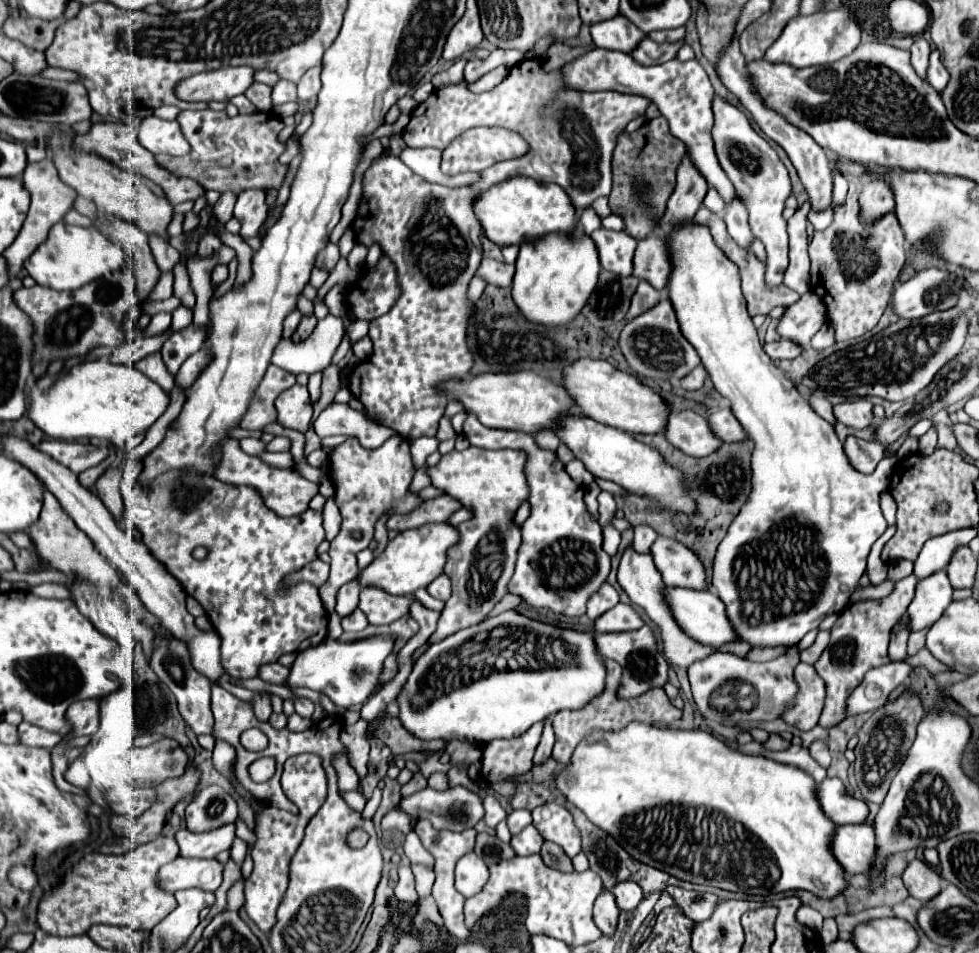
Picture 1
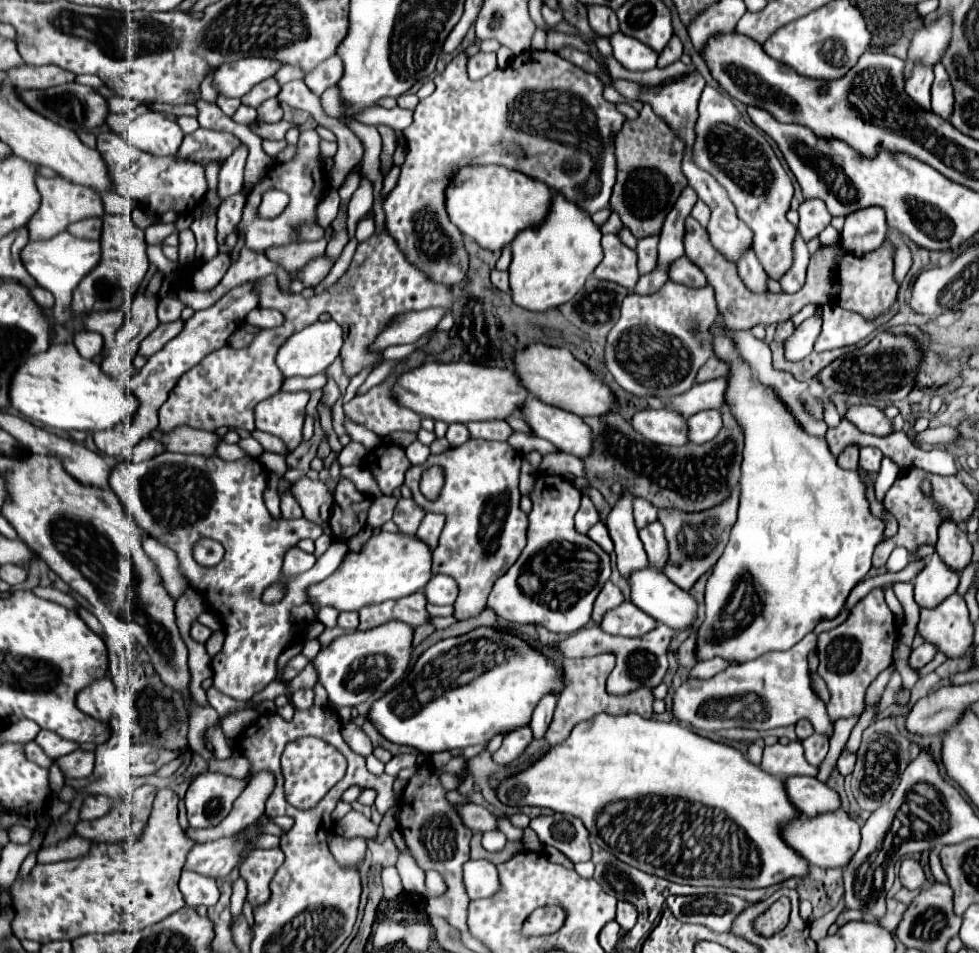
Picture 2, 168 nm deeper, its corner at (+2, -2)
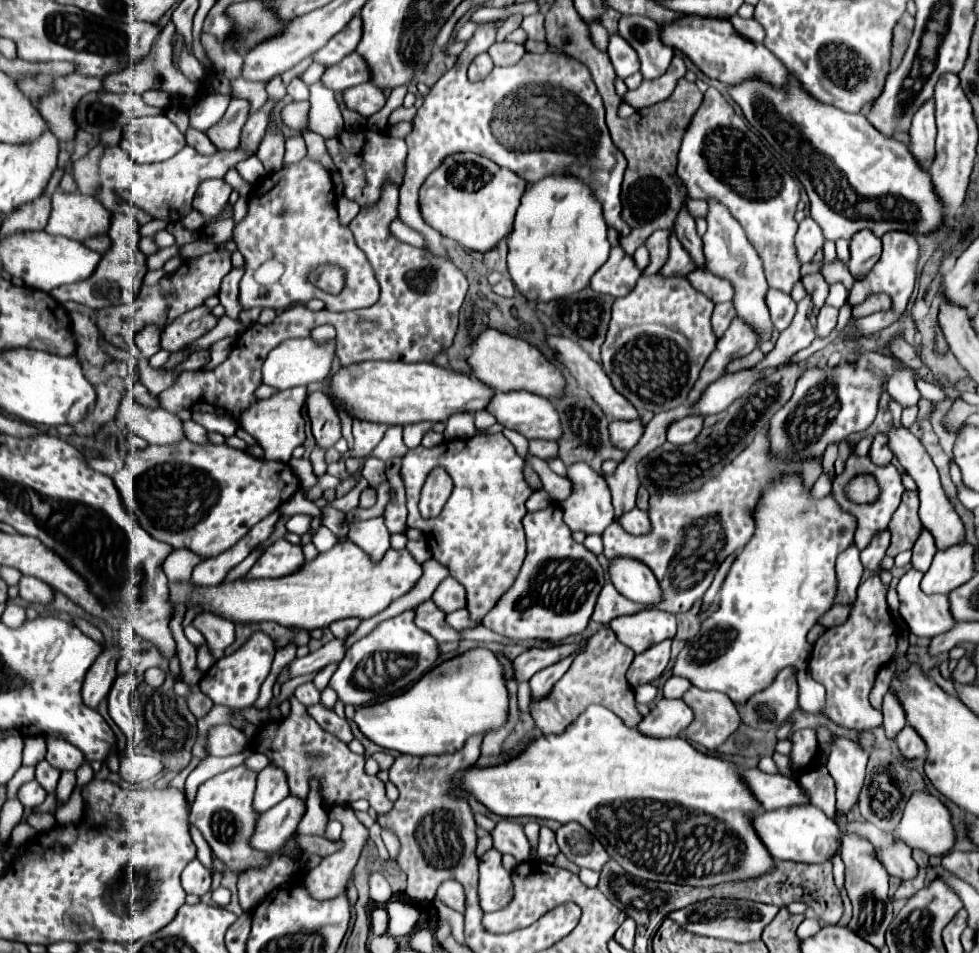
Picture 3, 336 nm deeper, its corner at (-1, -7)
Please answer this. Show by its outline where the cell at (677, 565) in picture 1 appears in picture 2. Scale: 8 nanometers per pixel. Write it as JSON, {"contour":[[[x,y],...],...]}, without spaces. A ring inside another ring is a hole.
{"contour":[[[655,521],[655,523],[647,525],[645,529],[641,529],[639,537],[641,537],[643,545],[645,545],[645,551],[649,555],[651,567],[657,569],[657,571],[665,571],[665,565],[669,563],[669,559],[667,559],[669,551],[667,551],[667,541],[665,541],[663,525],[659,521]]]}

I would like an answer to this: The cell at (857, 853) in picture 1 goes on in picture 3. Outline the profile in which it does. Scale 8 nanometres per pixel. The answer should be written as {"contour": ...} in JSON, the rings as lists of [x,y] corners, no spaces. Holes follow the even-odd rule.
{"contour":[[[812,804],[792,806],[792,810],[766,810],[762,814],[754,814],[752,828],[756,830],[760,842],[764,842],[774,860],[818,864],[830,860],[840,848],[840,832],[836,822],[826,818],[826,814]]]}

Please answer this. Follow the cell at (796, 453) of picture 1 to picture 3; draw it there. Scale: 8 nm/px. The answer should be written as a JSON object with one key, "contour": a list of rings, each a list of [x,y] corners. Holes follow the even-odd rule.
{"contour":[[[792,474],[792,476],[782,476],[780,480],[776,480],[770,488],[764,490],[764,498],[760,498],[760,504],[756,508],[756,532],[754,536],[750,538],[750,542],[740,550],[740,554],[736,556],[724,584],[722,584],[722,590],[720,590],[720,608],[708,618],[708,622],[702,622],[700,626],[700,632],[688,640],[684,644],[684,648],[680,650],[680,654],[676,656],[676,662],[672,666],[672,676],[680,676],[680,678],[688,678],[688,682],[700,690],[716,690],[716,692],[724,692],[734,704],[740,704],[740,702],[748,702],[748,698],[764,688],[768,688],[768,684],[772,684],[772,680],[776,678],[776,672],[780,672],[784,666],[792,666],[792,668],[806,668],[808,666],[808,654],[810,654],[810,644],[806,642],[806,634],[808,630],[816,624],[816,620],[832,608],[832,600],[836,596],[836,570],[834,570],[834,562],[836,562],[836,556],[846,550],[848,546],[854,544],[854,528],[856,528],[856,520],[844,512],[836,500],[832,498],[832,494],[828,494],[826,498],[822,500],[814,500],[810,498],[810,490],[804,490],[802,486],[802,480],[800,476]]]}

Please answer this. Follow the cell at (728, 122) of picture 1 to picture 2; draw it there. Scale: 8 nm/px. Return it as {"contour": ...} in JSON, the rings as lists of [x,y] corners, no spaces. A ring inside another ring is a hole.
{"contour":[[[709,85],[699,99],[699,119],[695,133],[695,163],[711,173],[727,189],[729,199],[737,207],[737,217],[741,217],[741,221],[755,235],[753,249],[757,259],[773,279],[779,279],[787,267],[791,267],[793,237],[797,231],[785,217],[791,197],[794,196],[792,179],[763,133],[757,127],[745,123],[731,99]]]}

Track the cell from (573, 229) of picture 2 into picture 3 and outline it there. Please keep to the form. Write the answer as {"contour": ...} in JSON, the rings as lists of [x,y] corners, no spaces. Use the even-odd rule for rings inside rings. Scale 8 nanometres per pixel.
{"contour":[[[542,178],[524,190],[520,200],[512,232],[508,238],[508,274],[516,290],[530,302],[548,302],[574,292],[580,292],[590,284],[592,274],[608,260],[608,224],[604,222],[600,202],[592,198],[592,190],[580,182],[580,178]]]}

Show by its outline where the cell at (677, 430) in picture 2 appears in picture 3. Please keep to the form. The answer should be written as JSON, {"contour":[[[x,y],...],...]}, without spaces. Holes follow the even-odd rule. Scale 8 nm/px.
{"contour":[[[612,420],[608,432],[612,434],[612,442],[616,442],[616,446],[620,446],[620,450],[630,450],[640,440],[644,426],[640,420],[634,420],[634,422]]]}

